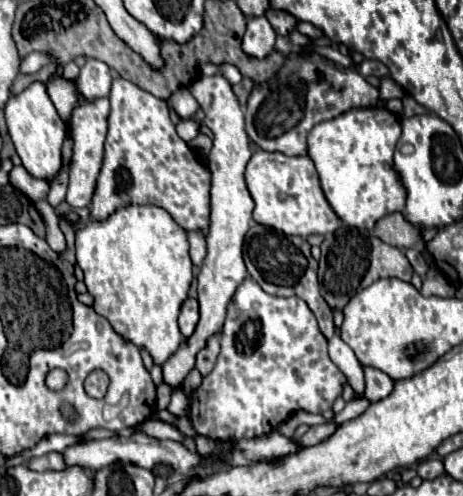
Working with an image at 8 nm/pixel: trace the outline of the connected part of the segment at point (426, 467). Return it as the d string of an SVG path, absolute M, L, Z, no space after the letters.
M423 460L417 466L417 474L423 480L433 480L433 478L441 476L443 472L445 472L445 468L443 468L443 462L441 460Z

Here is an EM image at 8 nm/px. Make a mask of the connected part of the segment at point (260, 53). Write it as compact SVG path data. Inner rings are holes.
M265 16L259 18L249 18L247 22L247 32L243 38L243 50L249 56L255 58L265 58L267 54L273 52L275 46L275 30L269 24L269 20Z

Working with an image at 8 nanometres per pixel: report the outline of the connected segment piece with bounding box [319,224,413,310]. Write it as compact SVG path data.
M343 224L337 232L325 236L321 244L321 258L319 258L319 284L321 296L331 308L341 310L357 292L371 286L379 278L399 278L403 282L411 282L413 268L407 256L379 238L371 236L371 230L355 228Z

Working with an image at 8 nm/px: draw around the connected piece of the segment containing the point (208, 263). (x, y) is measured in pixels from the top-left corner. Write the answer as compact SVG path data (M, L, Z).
M223 74L215 76L201 76L189 84L189 92L199 102L201 110L205 112L203 124L213 132L213 148L209 152L209 172L211 172L211 224L207 234L207 256L201 264L199 272L199 310L201 320L195 328L195 334L181 344L181 348L163 364L163 380L179 388L183 378L195 366L195 354L205 346L205 340L221 332L225 310L235 294L237 286L245 280L247 268L243 262L243 238L251 224L253 200L245 186L245 166L251 160L251 146L249 136L243 124L243 110L239 98L233 92L231 82Z

